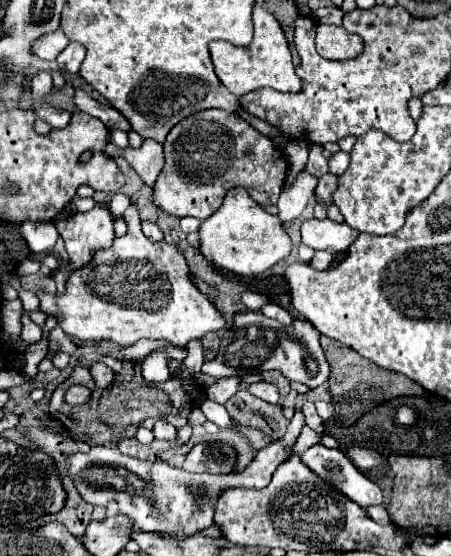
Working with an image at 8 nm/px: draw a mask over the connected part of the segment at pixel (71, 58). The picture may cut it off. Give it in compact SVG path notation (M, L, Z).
M69 43L63 53L59 53L57 57L57 65L63 73L77 73L81 63L83 63L83 45L77 45L77 43Z

